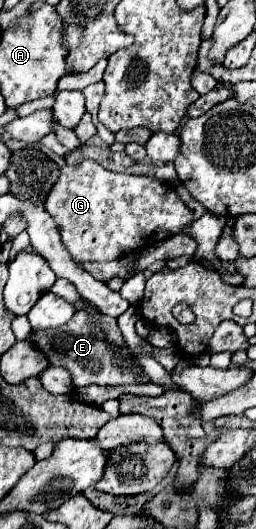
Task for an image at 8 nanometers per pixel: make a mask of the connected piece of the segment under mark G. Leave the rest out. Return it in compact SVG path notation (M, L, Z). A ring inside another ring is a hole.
M82 160L80 164L66 164L60 168L60 178L50 188L46 196L46 210L54 218L62 244L66 244L66 250L72 254L78 262L110 262L118 260L128 252L140 250L148 244L166 240L174 234L180 234L186 224L192 222L192 212L184 206L184 202L176 196L174 188L158 182L150 176L128 176L128 174L116 174L106 168L98 168L94 160Z

